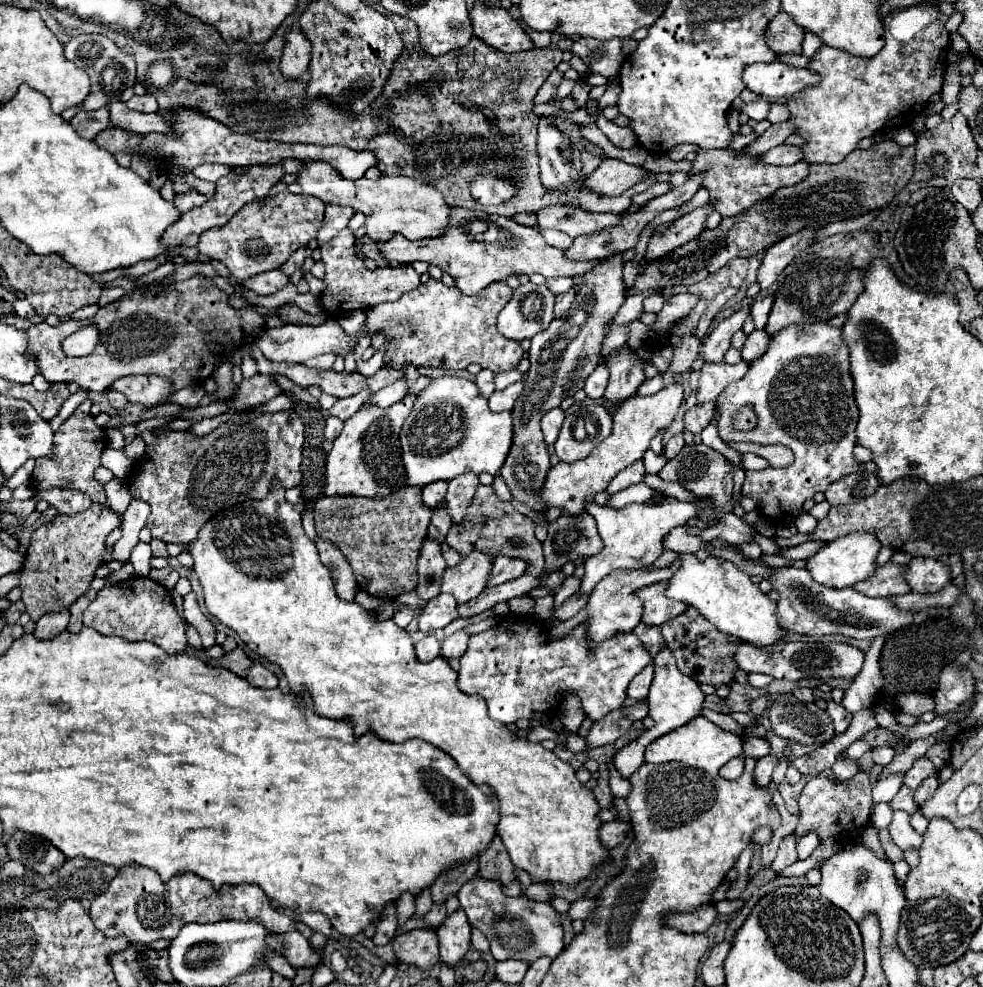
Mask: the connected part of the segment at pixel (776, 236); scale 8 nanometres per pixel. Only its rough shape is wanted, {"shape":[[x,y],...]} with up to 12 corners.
{"shape":[[881,141],[649,261],[633,295],[693,285],[815,221],[885,207],[915,147]]}

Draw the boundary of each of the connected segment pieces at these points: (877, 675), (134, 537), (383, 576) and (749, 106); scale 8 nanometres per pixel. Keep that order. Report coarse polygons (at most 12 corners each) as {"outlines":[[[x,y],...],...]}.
{"outlines":[[[886,636],[872,641],[861,673],[843,695],[849,713],[869,707],[883,685],[879,656]],[[133,497],[123,513],[121,539],[113,545],[113,559],[129,561],[139,543],[151,509]],[[421,487],[321,497],[317,535],[341,549],[359,589],[417,585],[431,509]],[[753,101],[741,107],[741,113],[763,121],[769,111],[767,101]]]}

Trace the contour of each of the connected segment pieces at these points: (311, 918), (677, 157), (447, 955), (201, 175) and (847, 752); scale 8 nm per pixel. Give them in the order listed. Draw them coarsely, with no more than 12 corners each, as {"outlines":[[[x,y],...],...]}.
{"outlines":[[[315,911],[295,915],[315,933],[331,935],[331,921]],[[677,145],[667,151],[667,157],[681,161],[685,153],[697,151],[697,145]],[[459,907],[437,927],[441,961],[451,967],[469,949],[471,935]],[[205,163],[193,169],[203,181],[217,181],[231,171],[227,165]],[[858,740],[842,754],[851,759],[859,759],[871,747]]]}

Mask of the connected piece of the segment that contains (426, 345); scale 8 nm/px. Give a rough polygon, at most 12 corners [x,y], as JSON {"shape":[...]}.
{"shape":[[429,279],[367,311],[385,365],[501,373],[523,357],[495,319],[513,289]]}

